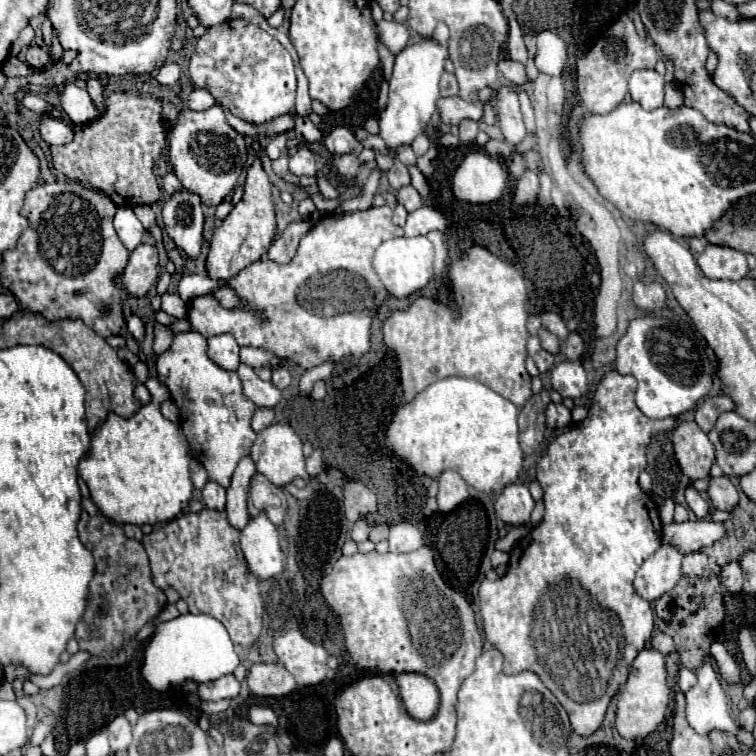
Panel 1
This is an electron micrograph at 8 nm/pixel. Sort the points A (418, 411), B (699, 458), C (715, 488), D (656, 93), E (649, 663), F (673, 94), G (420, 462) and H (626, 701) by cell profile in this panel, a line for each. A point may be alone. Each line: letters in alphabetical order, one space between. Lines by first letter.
A G
B
C
D
E H
F

